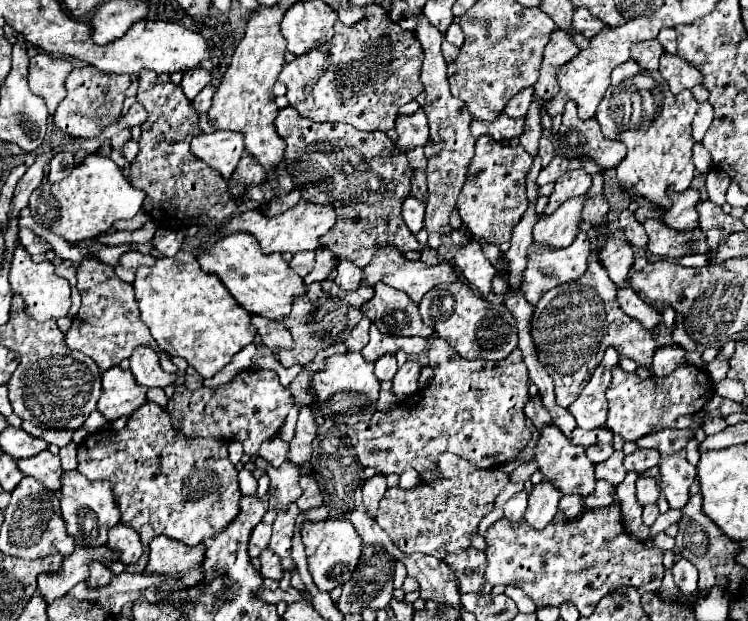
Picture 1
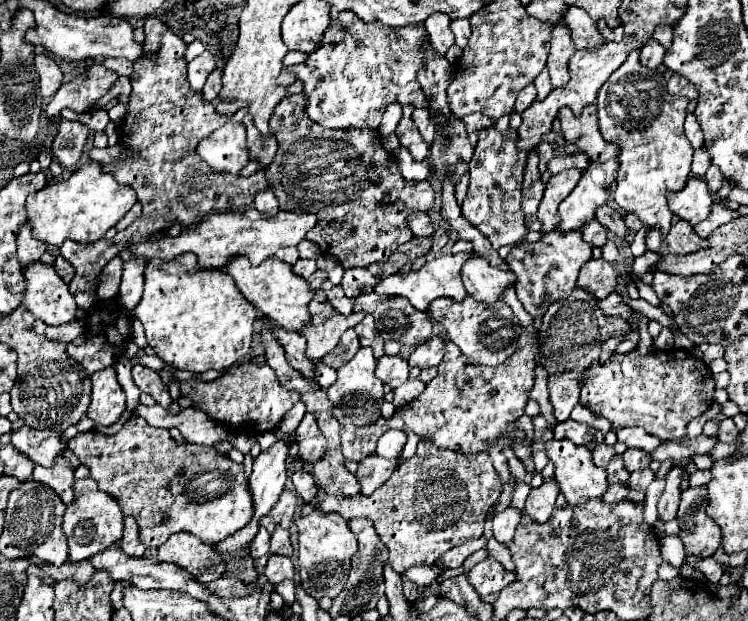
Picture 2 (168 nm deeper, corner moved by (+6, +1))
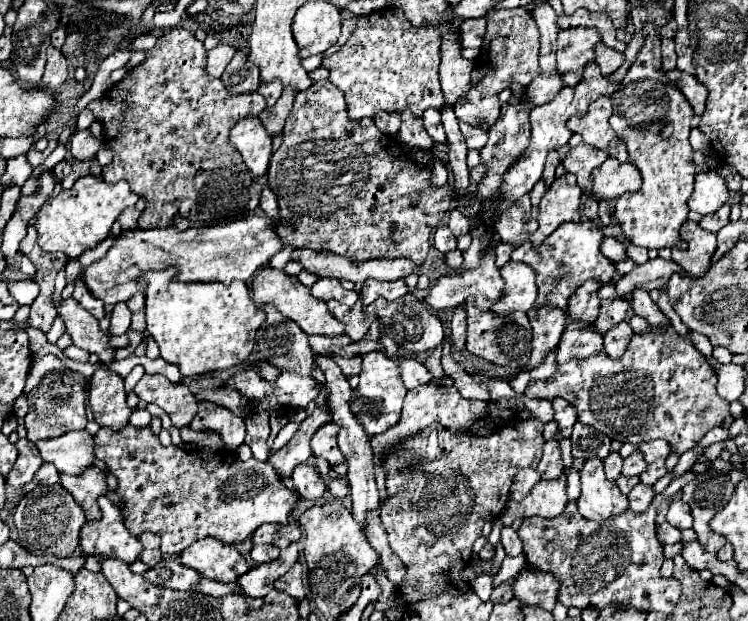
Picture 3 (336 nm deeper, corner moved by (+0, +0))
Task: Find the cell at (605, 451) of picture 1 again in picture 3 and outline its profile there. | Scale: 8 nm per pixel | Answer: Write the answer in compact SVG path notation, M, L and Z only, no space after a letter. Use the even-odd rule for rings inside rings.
M610 452L610 456L604 460L604 470L606 470L606 478L610 482L616 482L616 478L622 470L622 456L618 452Z

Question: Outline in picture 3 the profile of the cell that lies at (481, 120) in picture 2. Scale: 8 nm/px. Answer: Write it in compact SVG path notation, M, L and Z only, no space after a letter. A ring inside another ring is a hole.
M460 124L460 130L466 138L466 144L468 148L474 148L474 150L482 150L486 140L488 140L488 132L486 130L480 130L480 128L474 128L474 126L468 126L468 124Z

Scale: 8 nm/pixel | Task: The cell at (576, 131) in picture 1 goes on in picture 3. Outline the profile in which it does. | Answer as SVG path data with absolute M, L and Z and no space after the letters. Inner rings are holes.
M602 96L590 104L586 116L582 116L582 118L572 116L568 120L568 128L572 132L580 134L586 144L596 146L624 162L624 160L628 160L628 150L626 150L626 144L622 144L622 140L618 140L616 132L608 124L610 114L612 114L610 96Z

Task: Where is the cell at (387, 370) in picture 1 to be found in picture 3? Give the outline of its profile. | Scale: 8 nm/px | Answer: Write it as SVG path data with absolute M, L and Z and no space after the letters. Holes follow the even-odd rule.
M398 360L398 364L400 364L400 376L402 376L404 386L408 390L412 390L412 388L432 380L432 374L428 372L428 368L422 362L416 362L416 360Z

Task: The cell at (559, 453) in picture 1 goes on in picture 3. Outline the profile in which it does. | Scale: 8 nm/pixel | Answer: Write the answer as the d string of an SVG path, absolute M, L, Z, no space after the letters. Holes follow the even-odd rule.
M600 458L586 460L582 472L582 496L578 498L578 510L588 520L606 520L628 510L626 496L618 490L616 482L606 480L604 464Z

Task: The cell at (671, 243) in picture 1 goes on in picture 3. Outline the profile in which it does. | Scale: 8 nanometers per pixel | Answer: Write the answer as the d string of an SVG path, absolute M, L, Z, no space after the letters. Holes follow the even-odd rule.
M696 224L696 242L688 250L674 248L672 260L680 264L690 278L702 278L710 268L714 252L716 252L716 234L710 234Z

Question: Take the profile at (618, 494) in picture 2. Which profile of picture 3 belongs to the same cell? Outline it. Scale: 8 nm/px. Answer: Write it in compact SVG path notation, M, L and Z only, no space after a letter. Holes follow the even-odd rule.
M638 484L630 494L628 494L628 500L630 500L630 510L632 512L646 512L646 508L650 506L650 500L654 500L654 490L652 486L644 486L644 484Z

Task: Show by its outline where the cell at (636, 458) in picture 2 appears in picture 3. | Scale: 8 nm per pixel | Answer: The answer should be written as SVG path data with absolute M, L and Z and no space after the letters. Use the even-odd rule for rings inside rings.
M636 450L632 456L628 456L624 460L624 468L622 468L622 474L624 476L640 476L644 470L646 470L646 462L644 462L644 456Z

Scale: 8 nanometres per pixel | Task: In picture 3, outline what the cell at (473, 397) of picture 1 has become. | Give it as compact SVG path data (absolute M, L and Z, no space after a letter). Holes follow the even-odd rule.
M532 308L528 312L528 318L530 318L530 324L532 324L532 358L530 358L530 364L528 368L534 368L538 366L546 354L550 350L554 350L558 346L558 340L562 336L562 332L566 330L566 324L568 324L568 318L566 318L566 312L562 312L560 308Z

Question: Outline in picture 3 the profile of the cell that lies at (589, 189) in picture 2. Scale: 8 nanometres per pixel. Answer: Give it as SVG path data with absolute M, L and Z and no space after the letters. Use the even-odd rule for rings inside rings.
M608 158L602 168L594 170L592 194L596 198L620 198L624 192L636 192L642 186L642 178L634 164Z

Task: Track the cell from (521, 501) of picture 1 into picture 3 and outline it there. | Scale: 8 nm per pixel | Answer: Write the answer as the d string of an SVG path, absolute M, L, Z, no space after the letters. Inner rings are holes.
M504 526L500 538L502 538L502 546L504 546L508 556L518 556L518 554L524 552L522 550L522 540L518 538L518 534L516 534L516 530L512 526Z

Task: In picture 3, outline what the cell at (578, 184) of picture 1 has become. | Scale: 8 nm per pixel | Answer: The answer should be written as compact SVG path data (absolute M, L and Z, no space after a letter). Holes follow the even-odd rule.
M556 182L552 184L538 206L538 224L540 228L530 236L530 244L540 246L560 224L580 222L580 196L582 188L574 182Z

